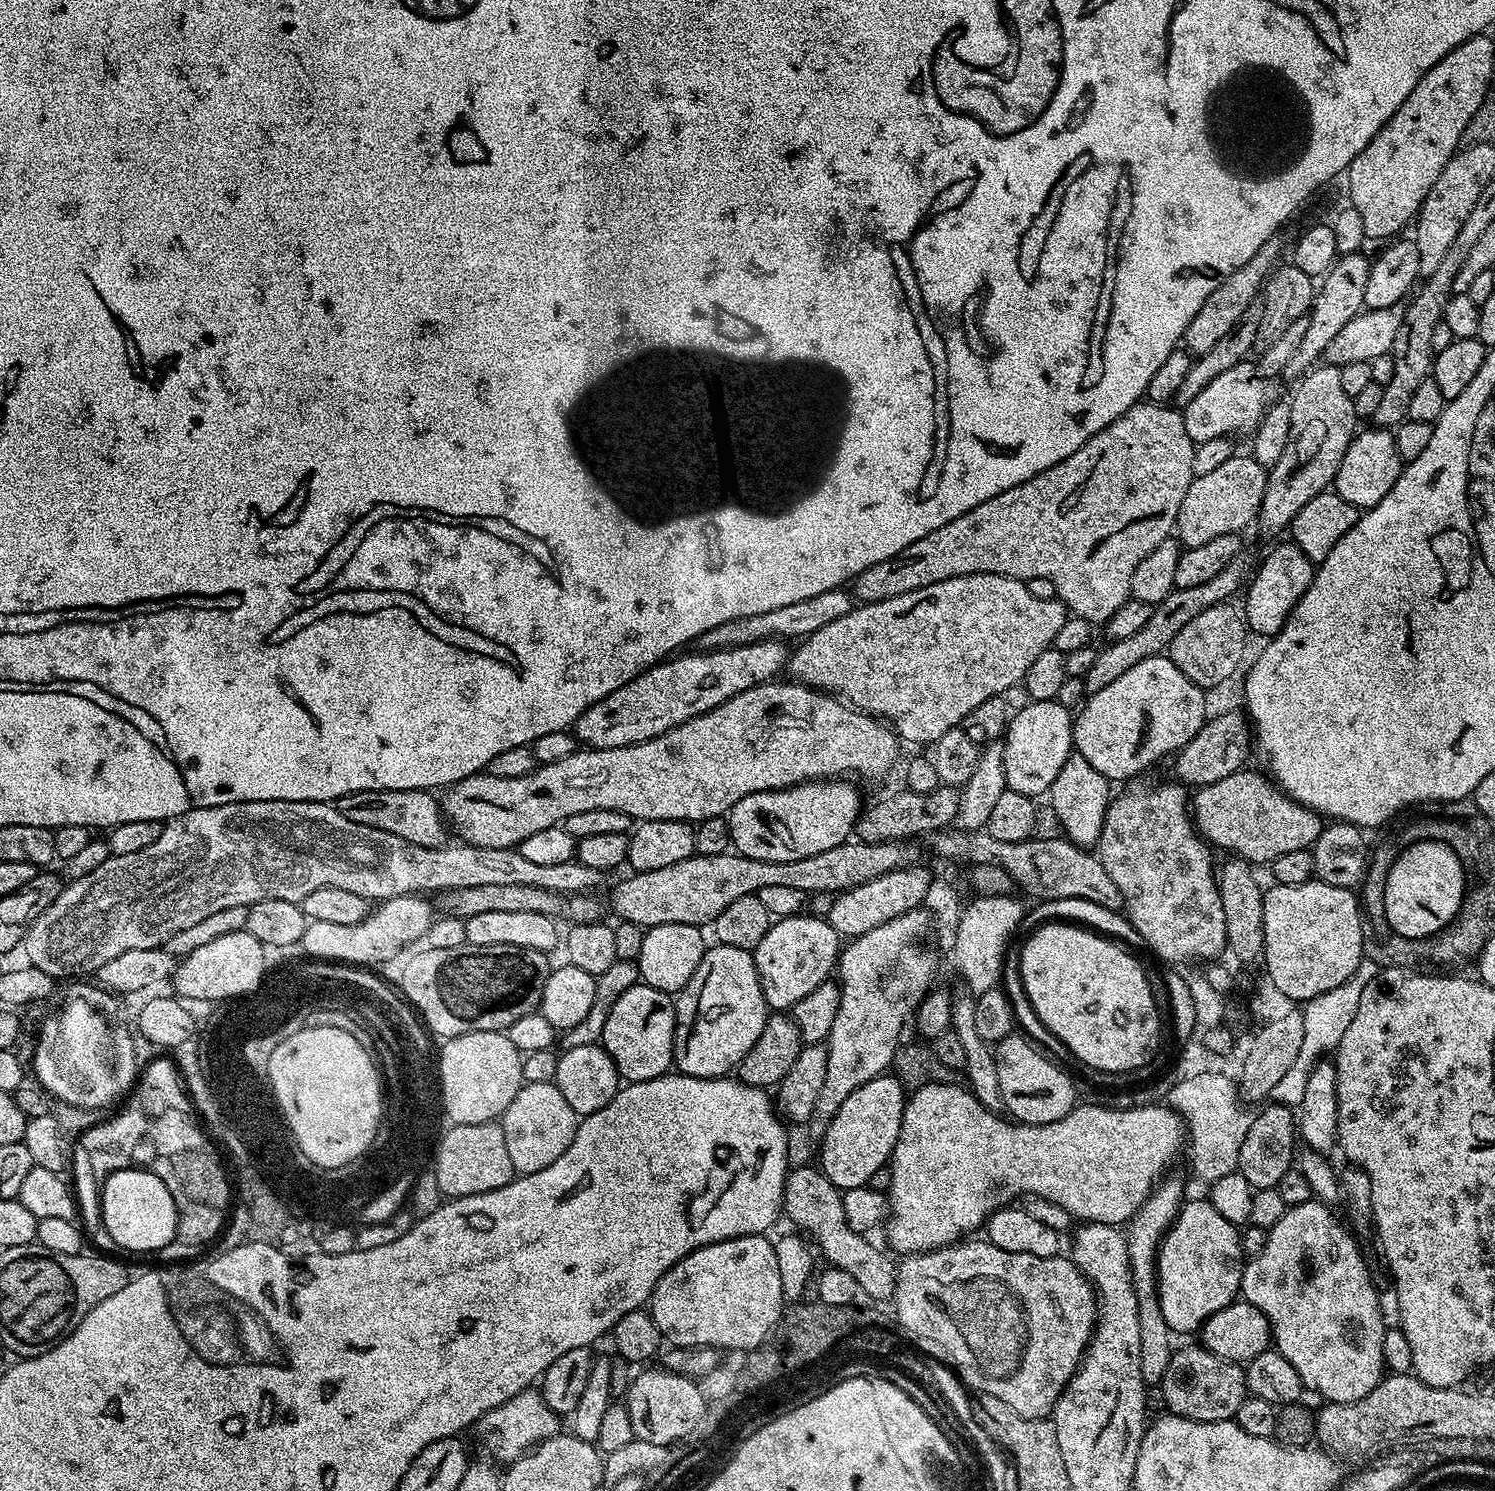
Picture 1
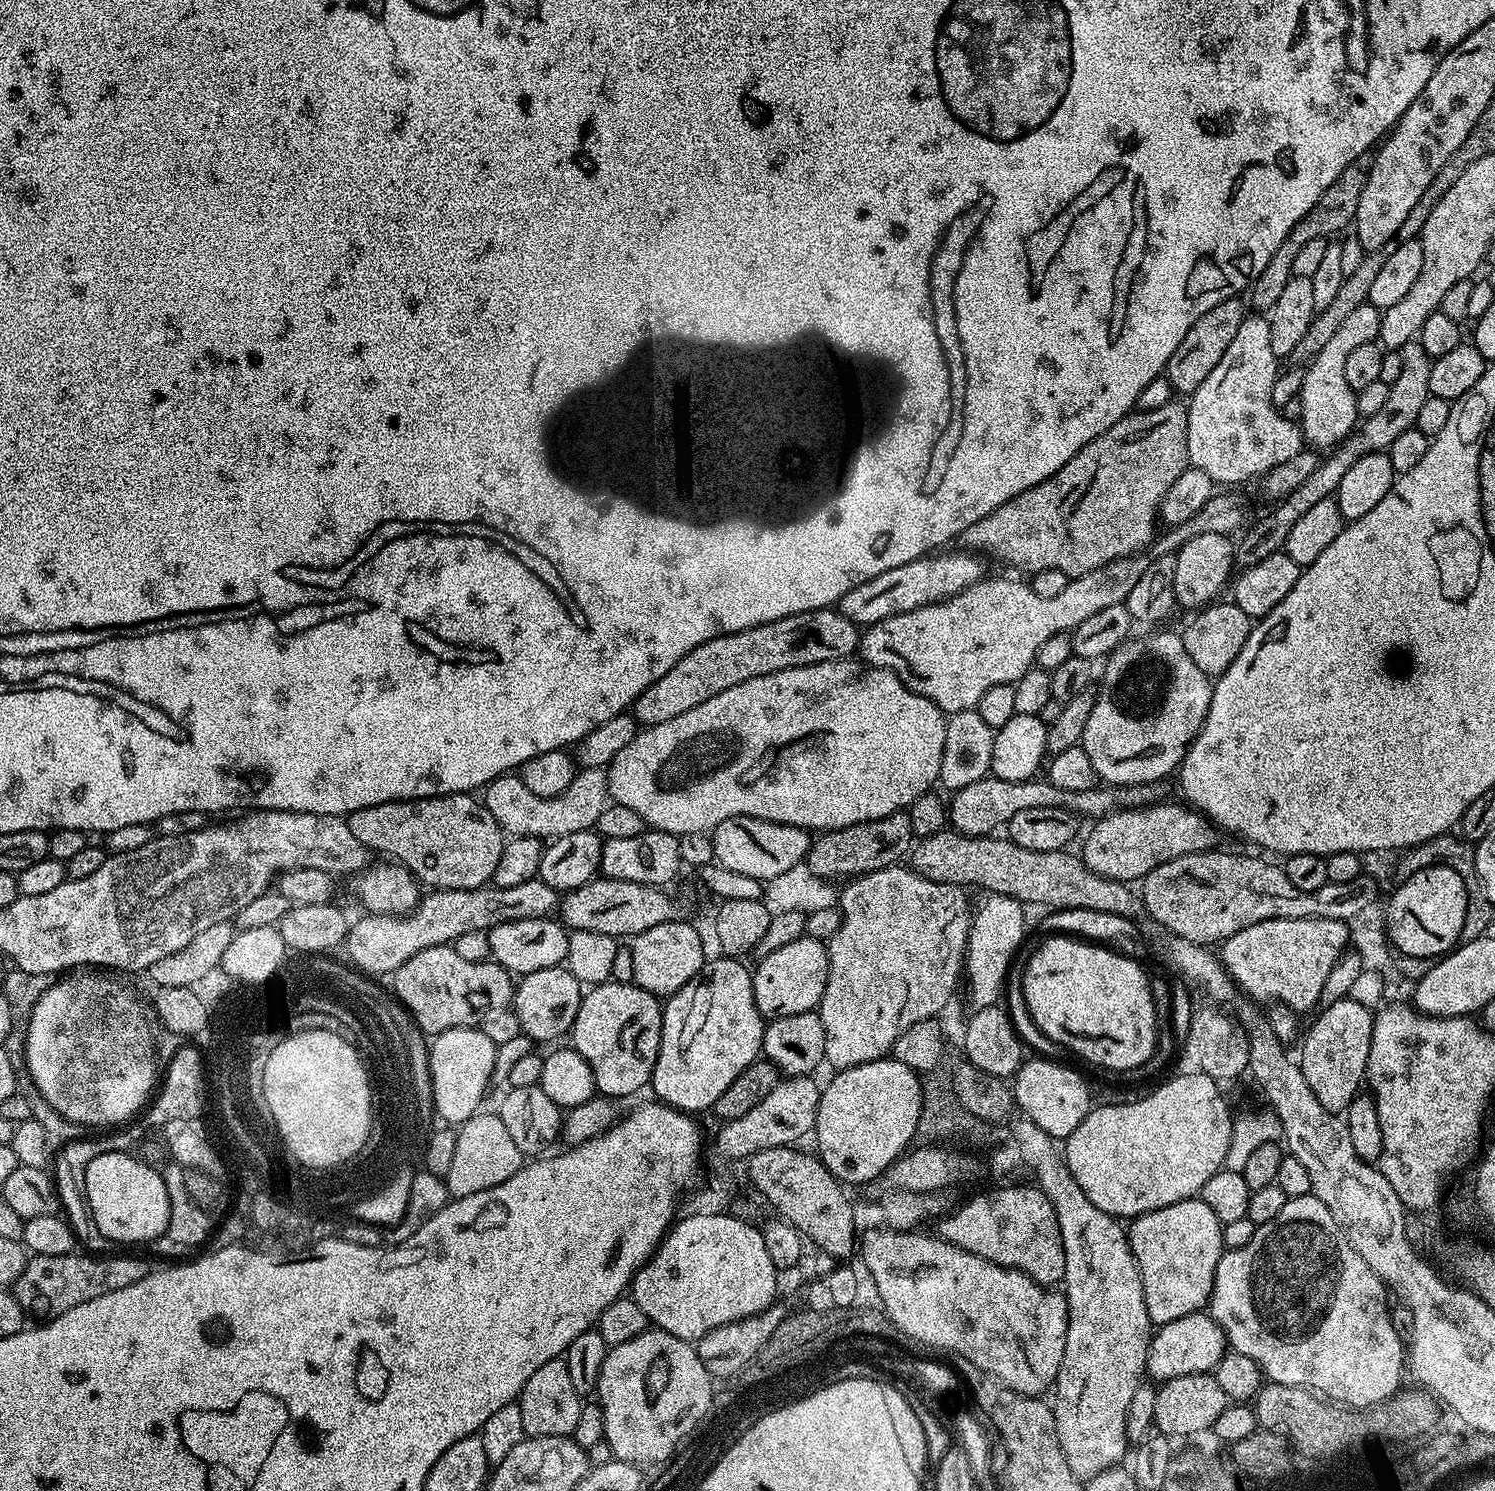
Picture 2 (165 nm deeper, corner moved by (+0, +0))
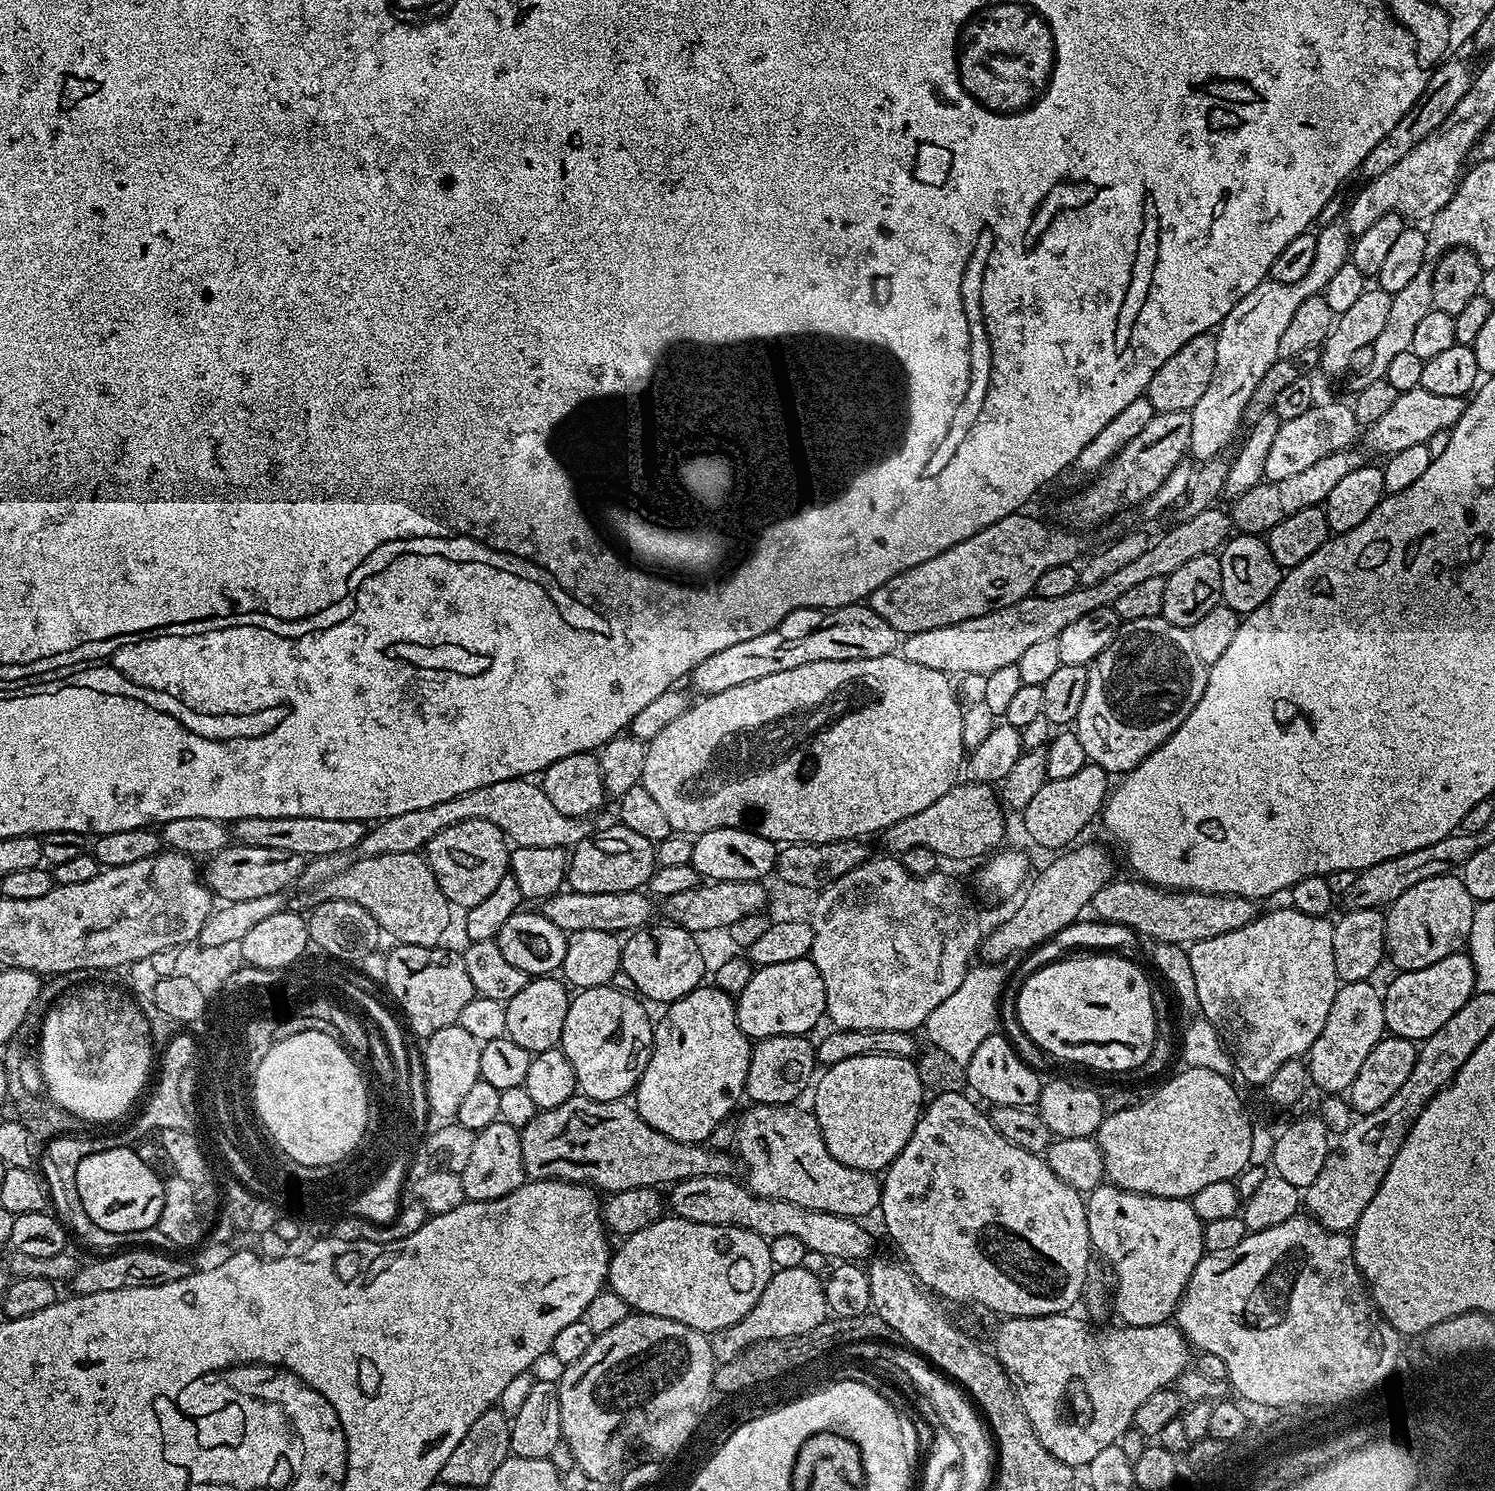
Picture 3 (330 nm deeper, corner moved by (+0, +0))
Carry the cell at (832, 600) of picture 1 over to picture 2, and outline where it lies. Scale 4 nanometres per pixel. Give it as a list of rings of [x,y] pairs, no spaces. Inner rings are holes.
[[[967,550],[959,551],[929,554],[914,562],[906,562],[906,566],[894,566],[894,570],[886,570],[850,589],[839,600],[838,610],[857,626],[867,626],[882,622],[894,614],[918,610],[927,604],[936,603],[937,600],[947,600],[949,596],[980,583],[986,576],[985,561],[979,555]]]

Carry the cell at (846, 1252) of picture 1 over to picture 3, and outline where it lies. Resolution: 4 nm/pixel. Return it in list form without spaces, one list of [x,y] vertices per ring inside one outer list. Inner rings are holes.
[[[577,1094],[562,1102],[562,1106],[537,1111],[526,1127],[519,1129],[522,1142],[522,1162],[525,1177],[534,1180],[569,1180],[572,1184],[586,1184],[604,1194],[634,1190],[659,1189],[660,1184],[671,1186],[690,1177],[732,1176],[732,1160],[728,1152],[716,1152],[704,1144],[678,1142],[646,1123],[627,1099],[602,1102]]]

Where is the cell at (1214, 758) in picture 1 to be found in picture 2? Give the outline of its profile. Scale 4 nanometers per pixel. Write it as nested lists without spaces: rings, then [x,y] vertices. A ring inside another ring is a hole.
[[[989,774],[983,780],[973,782],[970,786],[951,793],[948,818],[951,827],[955,831],[961,832],[963,836],[992,836],[995,828],[1003,829],[1008,820],[1014,818],[1014,814],[1018,814],[1018,810],[1034,810],[1038,806],[1050,806],[1075,812],[1080,818],[1084,818],[1084,816],[1099,818],[1129,807],[1128,792],[1129,789],[1124,786],[1097,786],[1090,790],[1062,790],[1051,784],[1046,778],[1010,782]]]

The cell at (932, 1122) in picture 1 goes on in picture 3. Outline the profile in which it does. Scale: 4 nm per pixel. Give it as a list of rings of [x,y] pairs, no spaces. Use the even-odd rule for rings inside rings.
[[[1185,1067],[1160,1089],[1153,1091],[1141,1105],[1105,1115],[1094,1141],[1104,1159],[1104,1175],[1117,1188],[1143,1196],[1189,1199],[1207,1184],[1235,1181],[1249,1167],[1254,1124],[1244,1113],[1244,1104],[1231,1079],[1212,1070]]]

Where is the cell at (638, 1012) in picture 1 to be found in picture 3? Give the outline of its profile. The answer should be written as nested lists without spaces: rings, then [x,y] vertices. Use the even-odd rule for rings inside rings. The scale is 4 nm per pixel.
[[[609,986],[586,988],[577,991],[569,999],[568,1017],[566,1026],[562,1026],[559,1047],[566,1054],[566,1058],[570,1058],[570,1066],[574,1066],[576,1086],[583,1095],[602,1102],[622,1100],[633,1091],[634,1082],[642,1078],[652,1053],[654,1031],[654,1020],[648,1017],[648,1012],[643,1006],[645,1007],[633,993],[616,990]]]

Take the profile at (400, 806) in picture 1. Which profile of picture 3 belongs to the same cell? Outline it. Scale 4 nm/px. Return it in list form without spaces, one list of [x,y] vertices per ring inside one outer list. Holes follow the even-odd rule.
[[[467,820],[434,834],[426,845],[426,859],[449,905],[467,910],[490,898],[498,882],[509,875],[510,841],[494,822]]]

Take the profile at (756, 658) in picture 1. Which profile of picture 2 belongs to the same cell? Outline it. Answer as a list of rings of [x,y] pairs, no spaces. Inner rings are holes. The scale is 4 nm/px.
[[[829,606],[732,632],[728,636],[716,636],[690,650],[690,654],[682,657],[669,672],[662,674],[662,678],[632,705],[631,715],[640,726],[666,722],[678,718],[678,714],[686,714],[686,710],[694,710],[698,702],[706,702],[706,698],[714,698],[714,694],[738,686],[738,682],[750,682],[750,678],[762,678],[762,674],[774,674],[778,670],[849,659],[859,649],[861,635],[861,629],[850,622],[850,618]]]

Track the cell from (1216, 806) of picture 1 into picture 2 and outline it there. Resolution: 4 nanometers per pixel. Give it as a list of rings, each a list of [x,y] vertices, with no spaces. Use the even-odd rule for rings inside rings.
[[[1179,803],[1152,804],[1149,808],[1129,806],[1099,817],[1084,840],[1082,859],[1085,866],[1107,879],[1140,882],[1150,870],[1174,858],[1215,849],[1216,825],[1203,812],[1187,803]]]

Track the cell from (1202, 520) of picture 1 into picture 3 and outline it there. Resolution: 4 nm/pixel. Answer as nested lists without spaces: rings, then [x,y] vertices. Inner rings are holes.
[[[1421,387],[1401,392],[1386,414],[1363,429],[1363,447],[1369,453],[1382,452],[1382,456],[1387,458],[1398,450],[1406,450],[1406,446],[1427,444],[1430,438],[1434,438],[1434,434],[1438,434],[1438,430],[1450,430],[1456,425],[1458,418],[1462,418],[1465,403],[1463,396],[1430,394],[1430,390]]]

